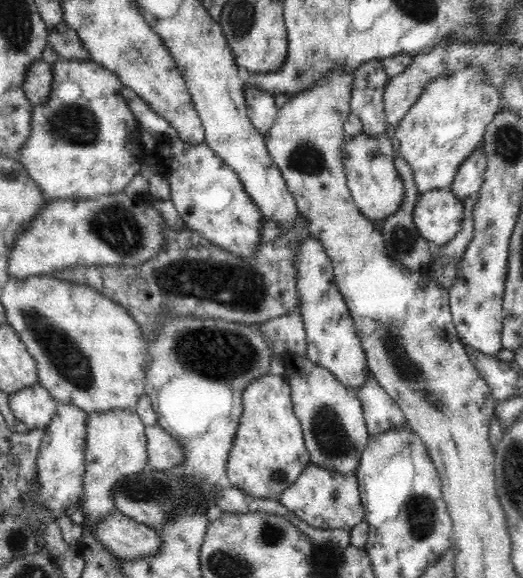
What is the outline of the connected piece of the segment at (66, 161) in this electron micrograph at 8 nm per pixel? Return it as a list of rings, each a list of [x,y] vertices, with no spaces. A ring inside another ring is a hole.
[[[61,57],[52,66],[52,92],[44,105],[36,105],[30,112],[32,115],[32,134],[28,136],[28,142],[23,145],[16,160],[28,171],[28,175],[38,184],[40,190],[49,198],[54,199],[95,199],[104,194],[118,194],[122,192],[135,174],[142,173],[143,161],[146,149],[140,140],[140,128],[134,113],[130,110],[127,100],[122,97],[123,86],[116,73],[104,68],[100,63],[92,60],[66,60]],[[60,84],[76,84],[80,88],[80,97],[74,102],[64,102],[60,94]],[[96,164],[106,164],[106,172],[117,182],[106,180],[96,182],[96,178],[90,174]]]

